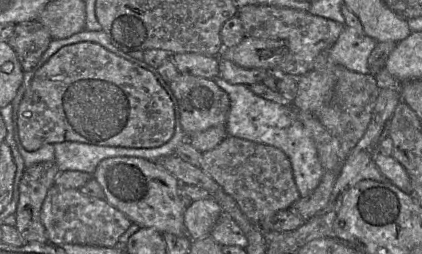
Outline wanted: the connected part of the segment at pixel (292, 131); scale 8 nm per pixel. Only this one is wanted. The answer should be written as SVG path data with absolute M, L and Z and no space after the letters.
M220 77L214 80L230 97L230 112L226 123L228 135L282 150L291 162L300 197L303 198L314 191L320 184L325 170L319 161L314 141L297 119L293 104L283 106L266 100L254 94L249 86L244 84L232 84Z

